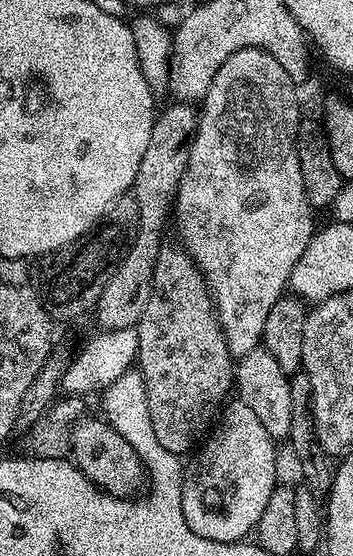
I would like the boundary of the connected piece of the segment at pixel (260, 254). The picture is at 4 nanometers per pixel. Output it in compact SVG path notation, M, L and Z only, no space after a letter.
M248 48L240 55L234 56L231 64L224 70L219 84L216 86L215 96L211 101L211 116L204 126L199 148L196 150L190 164L185 190L183 191L183 199L179 203L177 221L180 222L180 225L182 224L181 237L185 240L183 248L193 258L195 264L201 268L205 282L209 284L209 292L213 294L213 304L217 307L217 320L223 331L223 335L227 339L229 353L234 359L245 357L252 349L256 349L262 344L263 323L267 323L267 315L271 311L271 307L275 307L277 300L286 292L291 271L295 267L295 263L299 263L299 255L303 255L303 251L307 251L307 243L311 243L315 232L315 224L313 225L315 202L307 187L305 168L303 167L303 155L301 154L301 122L303 120L303 112L301 113L300 91L299 84L291 79L286 67L278 61L278 57L271 55L271 51Z

